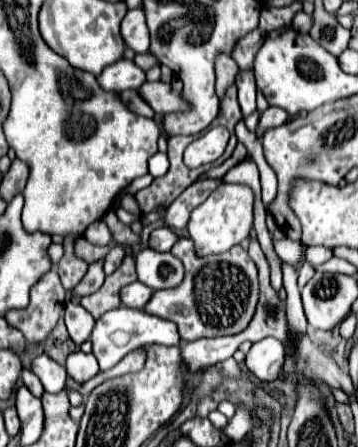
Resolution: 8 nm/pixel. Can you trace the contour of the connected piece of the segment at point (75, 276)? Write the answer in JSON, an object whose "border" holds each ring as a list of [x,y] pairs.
{"border":[[[66,236],[66,238],[64,238],[66,254],[64,254],[64,258],[58,262],[58,274],[60,274],[62,286],[64,286],[66,290],[72,290],[72,288],[84,278],[84,274],[88,272],[88,264],[82,262],[82,260],[78,260],[78,258],[74,256],[72,244],[74,244],[74,236]]]}

